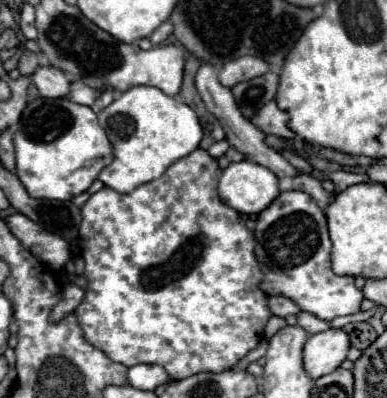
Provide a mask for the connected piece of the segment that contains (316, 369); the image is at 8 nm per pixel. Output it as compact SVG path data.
M329 328L313 334L303 348L303 368L313 380L331 374L347 358L349 336L343 330Z

